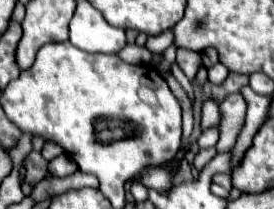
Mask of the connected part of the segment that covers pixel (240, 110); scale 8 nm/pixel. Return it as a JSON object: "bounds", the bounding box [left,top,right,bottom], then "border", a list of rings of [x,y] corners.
{"bounds":[215,93,245,153],"border":[[[239,93],[227,95],[225,101],[219,105],[221,109],[221,139],[215,145],[217,153],[227,153],[233,149],[237,135],[241,131],[239,123],[245,119],[245,99]]]}

